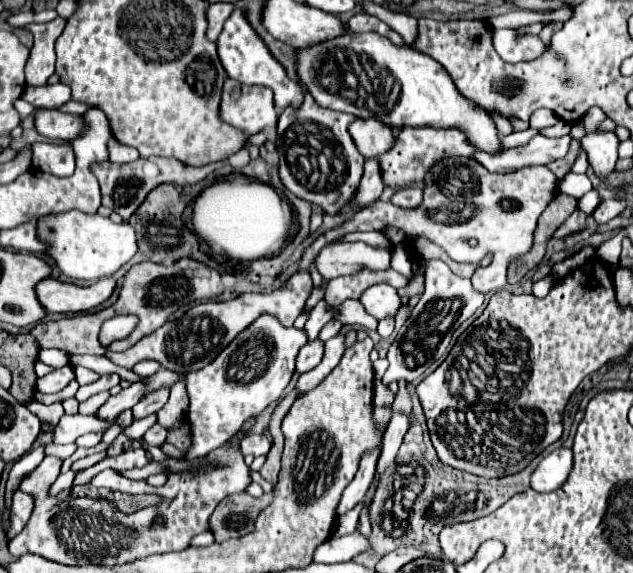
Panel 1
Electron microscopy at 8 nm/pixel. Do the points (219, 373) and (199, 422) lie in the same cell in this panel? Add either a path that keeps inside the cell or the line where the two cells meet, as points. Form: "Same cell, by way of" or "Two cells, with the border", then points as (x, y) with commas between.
Same cell, by way of (211, 398)

